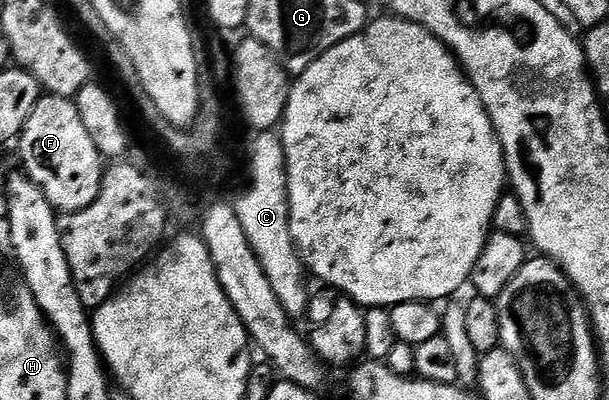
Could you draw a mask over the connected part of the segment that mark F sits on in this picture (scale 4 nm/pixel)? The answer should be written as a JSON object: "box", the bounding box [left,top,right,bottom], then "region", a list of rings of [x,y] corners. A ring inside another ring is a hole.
{"box":[20,95,103,213],"region":[[[42,95],[21,131],[20,144],[25,175],[41,187],[47,202],[58,213],[78,212],[95,202],[101,189],[103,157],[91,142],[91,134],[87,134],[87,126],[83,126],[83,118],[79,118],[76,103],[70,97]]]}

